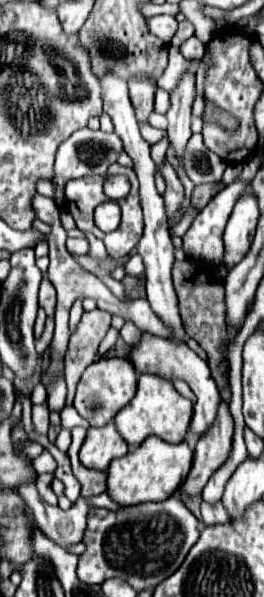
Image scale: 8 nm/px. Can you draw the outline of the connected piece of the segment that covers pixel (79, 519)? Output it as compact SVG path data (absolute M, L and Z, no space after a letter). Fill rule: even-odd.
M34 480L20 484L18 492L20 492L20 498L26 502L28 510L32 512L38 528L48 538L58 542L62 548L68 548L70 544L76 544L82 540L82 532L86 526L86 514L90 506L114 506L114 510L120 508L112 498L108 498L108 492L94 496L94 498L86 498L86 500L78 498L78 502L70 510L52 508L38 494Z

